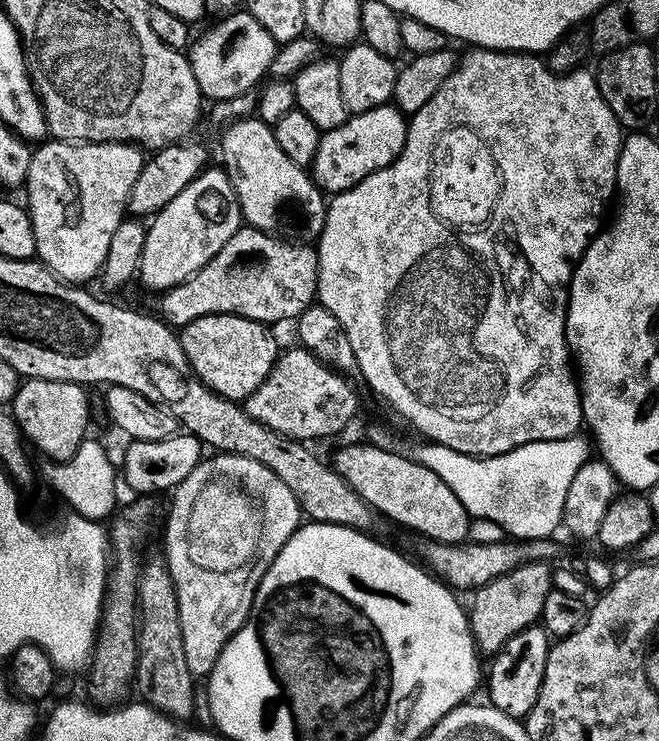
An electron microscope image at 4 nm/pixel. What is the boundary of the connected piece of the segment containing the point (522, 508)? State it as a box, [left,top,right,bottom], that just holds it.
[442,434,590,540]

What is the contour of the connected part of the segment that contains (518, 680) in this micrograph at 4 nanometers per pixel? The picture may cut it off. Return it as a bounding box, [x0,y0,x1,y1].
[486,626,550,717]

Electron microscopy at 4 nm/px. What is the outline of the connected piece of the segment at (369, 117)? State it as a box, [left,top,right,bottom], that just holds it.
[310,102,408,194]

